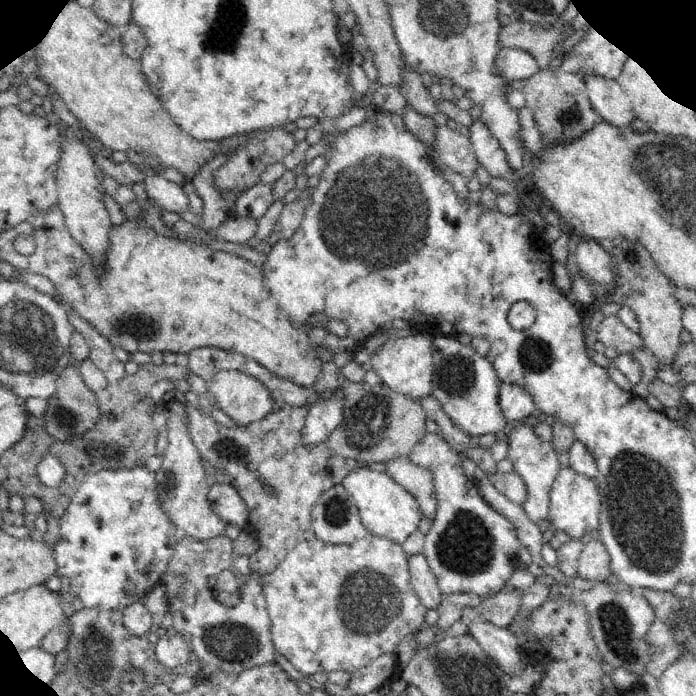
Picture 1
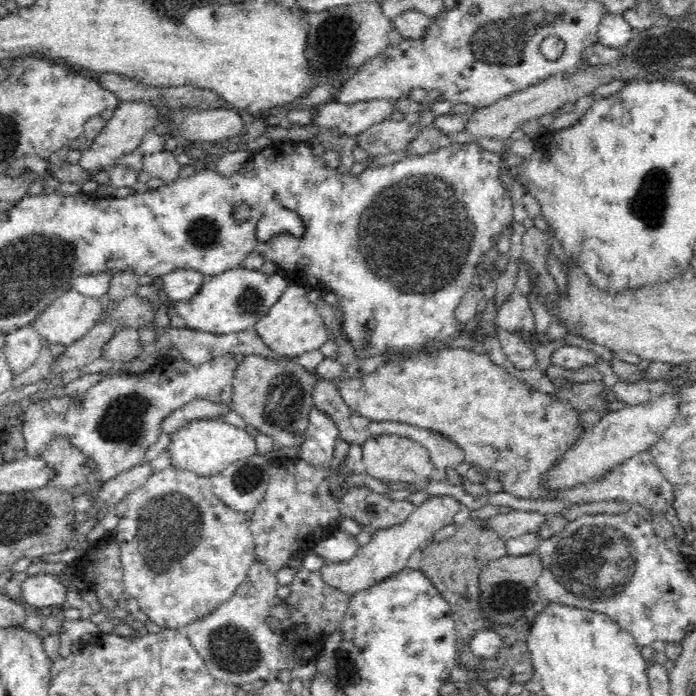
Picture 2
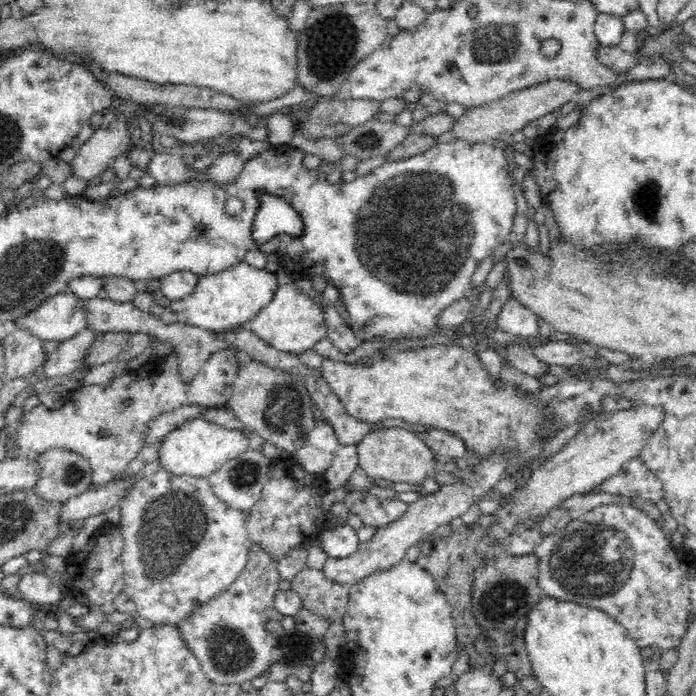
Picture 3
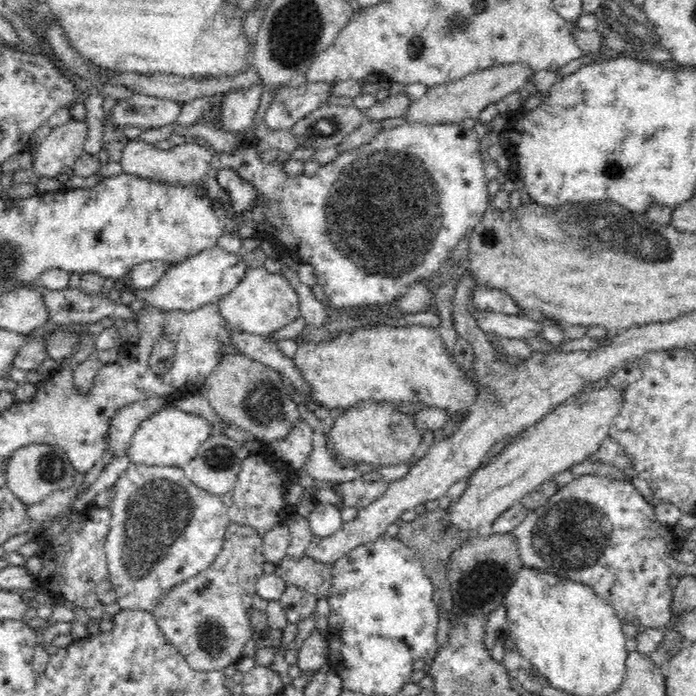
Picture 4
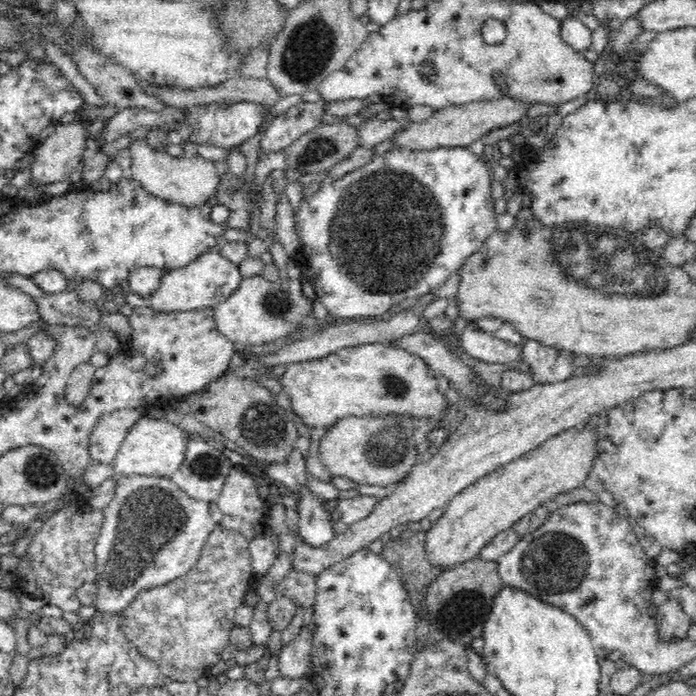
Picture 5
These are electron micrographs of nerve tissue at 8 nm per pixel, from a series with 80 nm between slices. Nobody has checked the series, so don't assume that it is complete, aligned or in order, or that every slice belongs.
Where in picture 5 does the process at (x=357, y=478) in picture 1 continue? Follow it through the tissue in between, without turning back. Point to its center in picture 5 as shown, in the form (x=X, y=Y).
(x=155, y=447)

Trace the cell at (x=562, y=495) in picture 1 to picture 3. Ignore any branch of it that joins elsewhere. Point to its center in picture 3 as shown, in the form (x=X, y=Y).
(x=63, y=317)

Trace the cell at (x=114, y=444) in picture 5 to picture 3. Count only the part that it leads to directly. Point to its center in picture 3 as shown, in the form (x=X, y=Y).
(x=163, y=425)

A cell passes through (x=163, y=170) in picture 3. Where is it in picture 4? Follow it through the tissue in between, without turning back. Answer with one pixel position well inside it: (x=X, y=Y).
(x=187, y=163)

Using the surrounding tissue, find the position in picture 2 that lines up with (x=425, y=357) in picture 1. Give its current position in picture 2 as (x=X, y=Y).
(x=285, y=309)

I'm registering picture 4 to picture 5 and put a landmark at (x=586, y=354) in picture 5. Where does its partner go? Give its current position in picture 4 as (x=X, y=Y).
(x=589, y=322)

